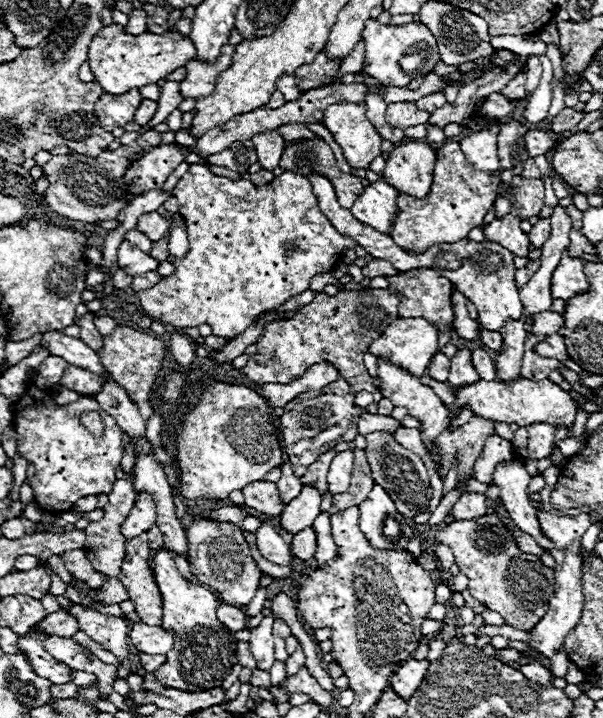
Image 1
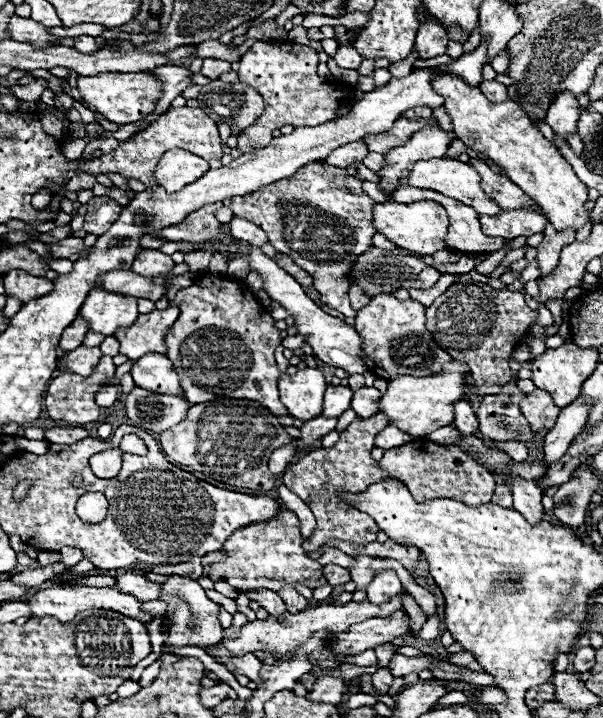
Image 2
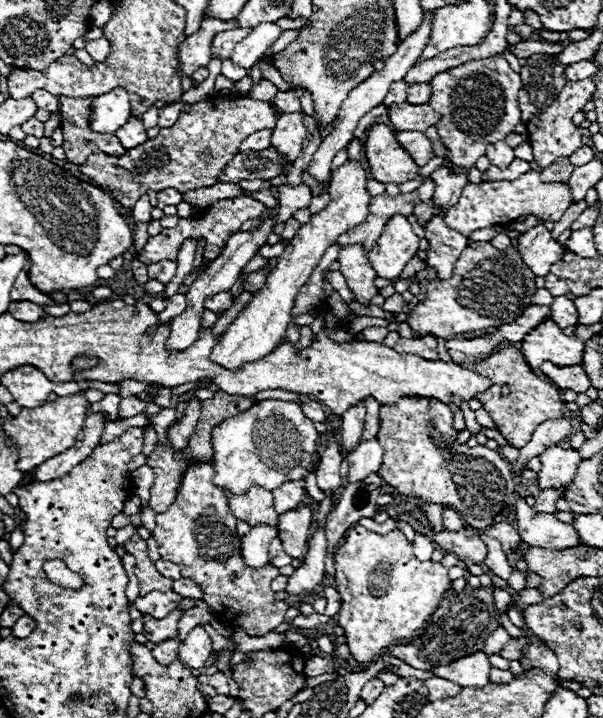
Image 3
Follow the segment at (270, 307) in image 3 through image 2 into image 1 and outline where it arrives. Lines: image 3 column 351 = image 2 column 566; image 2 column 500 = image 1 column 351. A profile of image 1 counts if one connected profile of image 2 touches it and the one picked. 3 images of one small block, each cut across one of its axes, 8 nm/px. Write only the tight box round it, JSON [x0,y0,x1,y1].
[324,102,382,168]

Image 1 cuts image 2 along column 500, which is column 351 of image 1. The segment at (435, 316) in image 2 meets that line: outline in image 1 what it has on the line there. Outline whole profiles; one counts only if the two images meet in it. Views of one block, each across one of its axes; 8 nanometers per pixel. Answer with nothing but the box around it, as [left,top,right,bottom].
[242,290,402,392]

